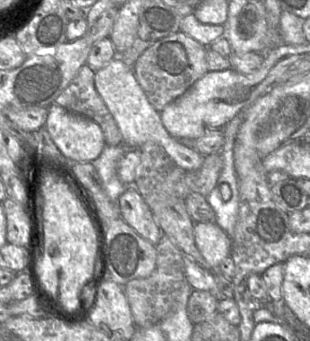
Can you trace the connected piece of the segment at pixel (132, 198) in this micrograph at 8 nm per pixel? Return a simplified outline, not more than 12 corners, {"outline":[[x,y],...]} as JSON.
{"outline":[[135,187],[116,202],[122,219],[154,246],[162,237]]}

